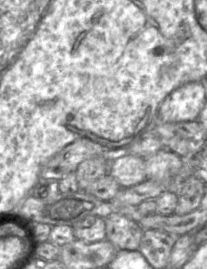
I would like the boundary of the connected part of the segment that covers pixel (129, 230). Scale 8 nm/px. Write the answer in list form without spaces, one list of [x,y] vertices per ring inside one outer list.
[[[110,214],[104,221],[106,240],[115,248],[138,251],[144,230],[136,221],[121,214]]]

